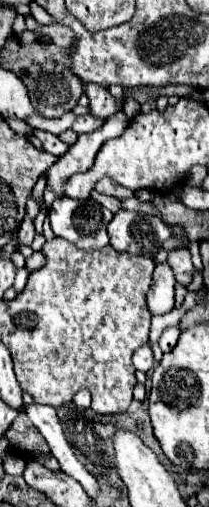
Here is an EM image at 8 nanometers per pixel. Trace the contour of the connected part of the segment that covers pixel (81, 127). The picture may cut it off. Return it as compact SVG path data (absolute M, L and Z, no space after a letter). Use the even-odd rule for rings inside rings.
M89 113L89 115L79 115L79 117L75 119L75 123L73 123L73 131L75 131L77 135L81 135L81 133L91 133L91 131L97 131L103 123L105 123L105 119L91 117L91 113Z

